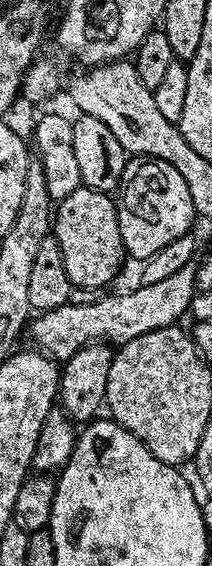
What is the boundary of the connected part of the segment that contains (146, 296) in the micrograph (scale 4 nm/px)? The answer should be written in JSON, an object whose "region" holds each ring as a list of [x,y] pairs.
{"region":[[[190,265],[176,268],[162,281],[142,283],[135,291],[126,291],[123,295],[103,294],[92,305],[69,302],[60,305],[60,309],[35,314],[29,324],[28,335],[30,331],[30,339],[34,342],[31,344],[43,355],[48,355],[55,361],[65,361],[71,359],[82,347],[89,347],[99,341],[121,345],[136,341],[136,337],[144,337],[144,333],[175,326],[181,320],[178,318],[190,311],[190,303],[195,294],[195,268]]]}

